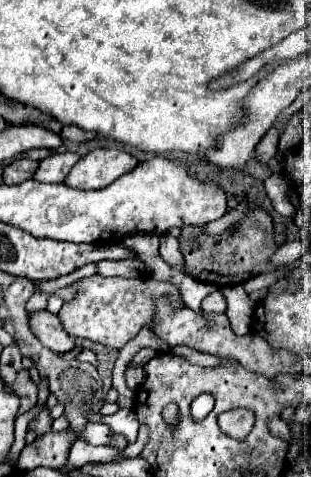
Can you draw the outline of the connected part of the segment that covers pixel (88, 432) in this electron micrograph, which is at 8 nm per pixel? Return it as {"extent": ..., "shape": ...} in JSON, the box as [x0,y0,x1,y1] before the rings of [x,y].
{"extent":[83,422,111,446],"shape":[[[91,422],[87,424],[87,428],[83,430],[83,436],[89,444],[93,446],[99,446],[99,444],[109,444],[111,442],[111,430],[101,424],[101,422]]]}

